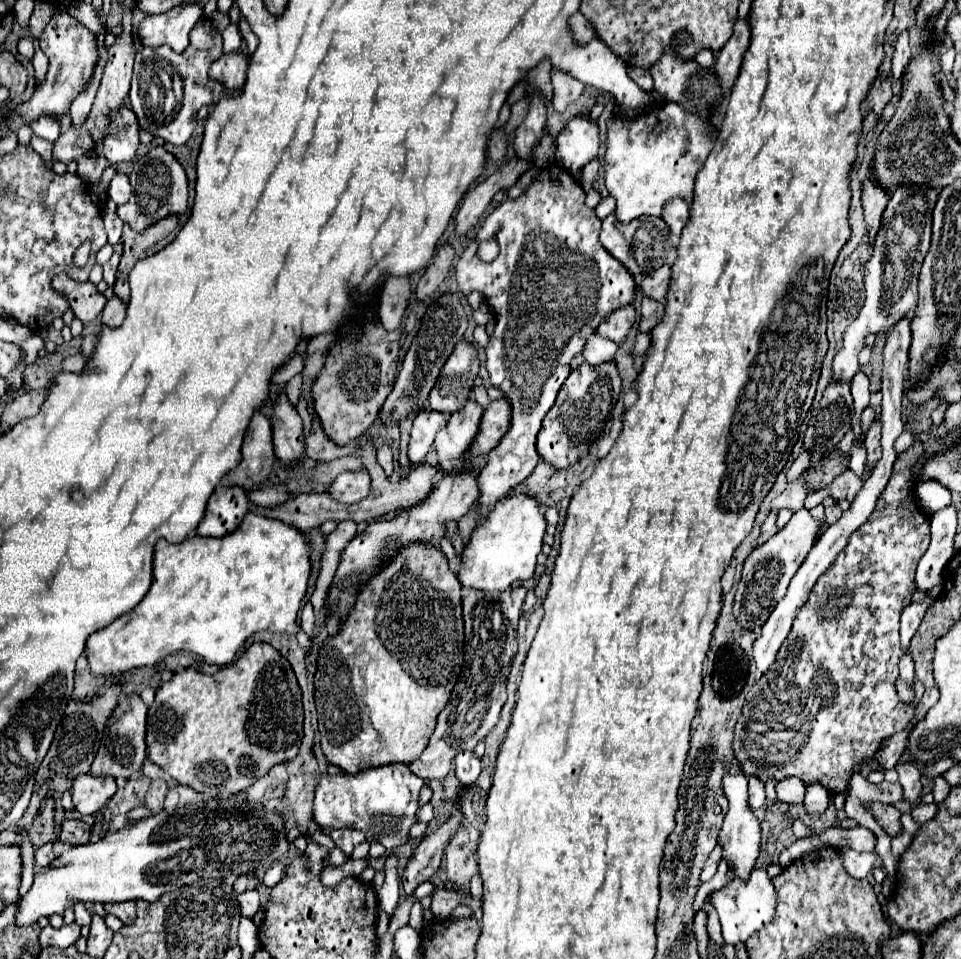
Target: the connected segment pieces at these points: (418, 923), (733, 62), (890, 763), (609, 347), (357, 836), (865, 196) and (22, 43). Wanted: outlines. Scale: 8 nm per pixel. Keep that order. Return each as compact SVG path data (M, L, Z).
M419 901L415 902L413 905L408 924L418 932L420 932L423 927L423 909Z
M739 20L735 22L733 36L715 56L715 66L713 66L713 72L717 72L717 76L721 76L721 84L725 84L725 96L731 92L733 82L739 76L739 68L747 48L749 48L749 24L747 20Z
M909 724L909 728L905 728L905 732L885 740L885 748L881 748L881 752L877 752L877 756L875 756L875 760L879 762L881 768L895 768L895 764L900 761L901 754L905 750L905 740L909 738L911 730L913 730L913 724Z
M597 332L591 334L583 346L583 358L593 366L613 360L615 352L617 352L617 344L613 344L611 340L605 340L603 336L597 336Z
M349 828L331 830L329 836L331 836L331 840L335 842L335 846L341 848L345 854L351 854L357 844L365 842L365 834L363 834L363 832L359 832L359 830L349 830Z
M869 166L867 178L863 182L863 194L861 194L861 202L863 202L863 210L865 210L865 222L869 228L869 240L875 240L875 234L879 230L879 220L881 214L889 202L889 192L885 192L885 188L877 188L877 184L873 184L873 170Z
M23 36L23 38L19 40L19 54L21 54L23 58L31 60L31 58L33 58L33 52L35 52L35 42L33 42L33 38Z

